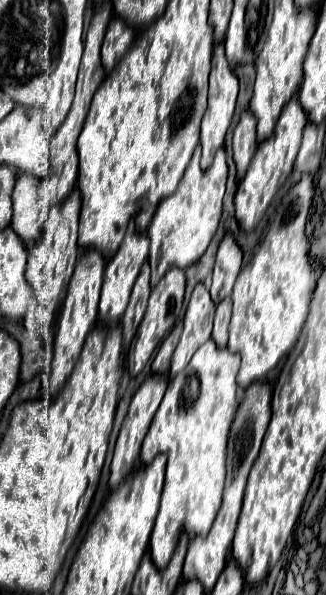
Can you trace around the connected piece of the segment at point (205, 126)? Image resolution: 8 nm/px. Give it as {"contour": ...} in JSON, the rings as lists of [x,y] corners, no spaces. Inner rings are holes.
{"contour":[[[220,42],[214,46],[214,52],[212,52],[212,72],[210,72],[210,80],[208,80],[208,108],[202,118],[202,126],[200,126],[200,146],[202,146],[200,166],[204,170],[212,164],[214,152],[220,146],[224,146],[226,130],[232,122],[232,114],[234,114],[234,106],[236,106],[236,96],[238,96],[238,78],[234,76],[232,68],[224,56],[224,44]]]}

